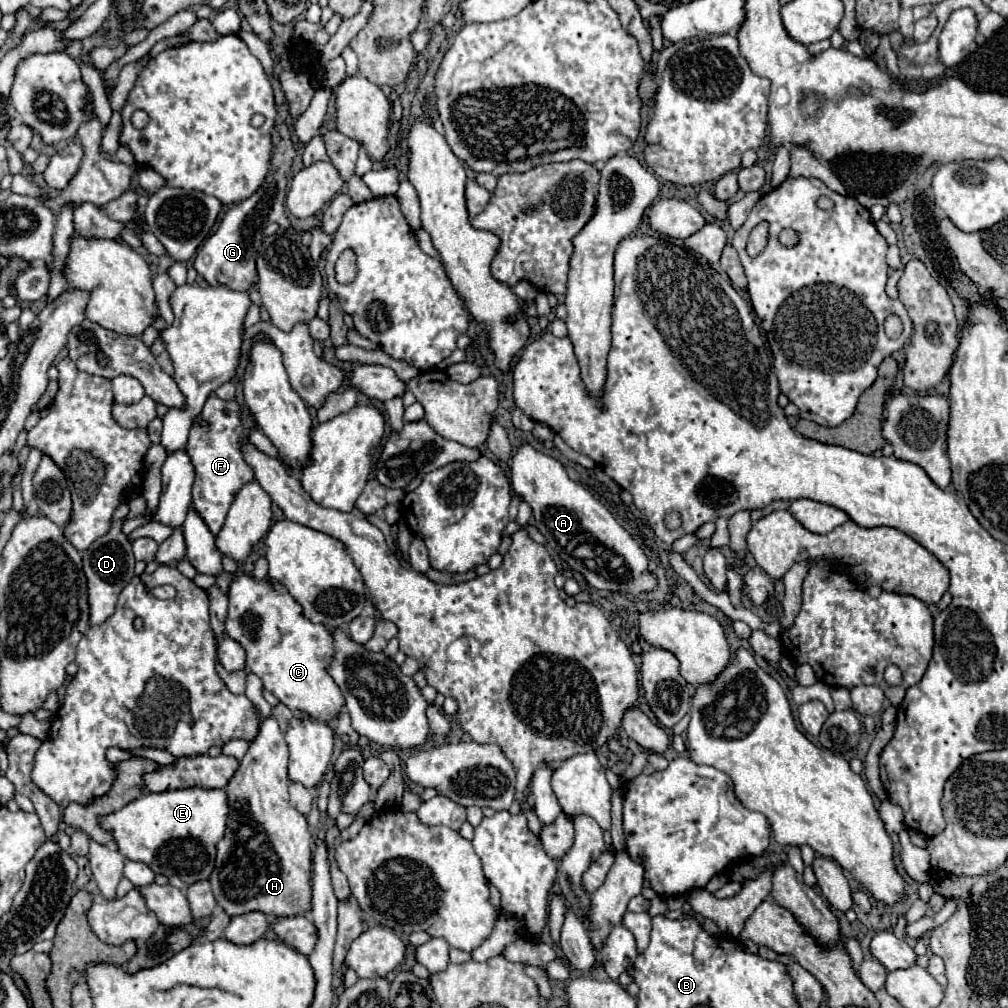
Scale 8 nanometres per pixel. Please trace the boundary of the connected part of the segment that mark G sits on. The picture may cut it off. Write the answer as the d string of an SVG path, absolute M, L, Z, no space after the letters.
M276 123L274 131L272 131L272 143L274 143L272 165L270 165L270 173L268 173L262 189L258 189L258 193L254 193L254 197L232 205L232 209L222 217L218 231L196 253L194 269L212 287L224 285L232 291L248 293L258 281L256 251L262 245L262 235L264 235L262 231L270 223L272 207L284 207L284 197L286 197L286 187L288 187L286 175L288 175L288 169L296 155L292 141L290 141L290 129L286 127L286 123Z

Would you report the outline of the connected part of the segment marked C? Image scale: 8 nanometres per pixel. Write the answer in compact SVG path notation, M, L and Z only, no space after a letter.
M238 573L228 591L228 617L226 617L226 635L238 641L246 651L246 667L258 675L264 683L264 689L274 693L286 707L308 713L314 719L332 721L340 707L344 705L344 697L332 677L326 673L326 665L334 653L332 635L324 625L316 625L304 617L300 605L290 597L290 593L276 581L262 579L256 581L248 573Z

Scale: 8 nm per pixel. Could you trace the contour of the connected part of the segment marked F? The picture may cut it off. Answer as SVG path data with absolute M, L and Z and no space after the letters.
M216 395L206 401L202 409L202 417L206 419L206 427L192 425L188 443L186 443L186 453L190 455L194 469L196 469L196 481L192 489L192 507L202 515L206 525L214 535L220 533L228 509L238 495L238 491L254 479L252 469L244 463L240 445L246 443L246 433L250 431L250 421L240 417L240 407L236 401L222 401Z

